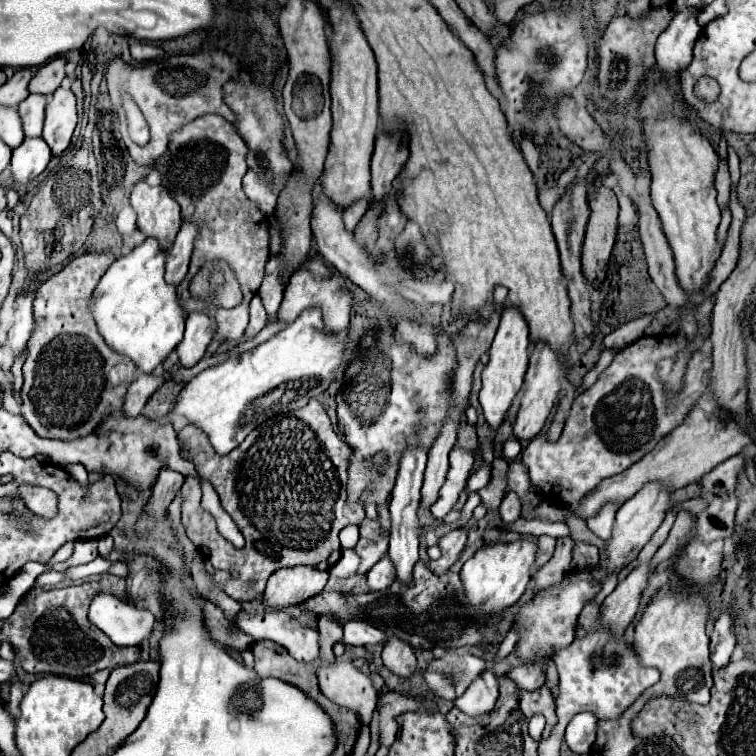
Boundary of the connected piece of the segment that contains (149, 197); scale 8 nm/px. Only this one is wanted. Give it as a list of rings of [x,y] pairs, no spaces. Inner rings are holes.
[[[138,182],[130,194],[132,208],[138,216],[136,226],[146,238],[156,238],[164,250],[174,244],[174,238],[182,224],[180,206],[168,194],[164,186],[148,186]]]

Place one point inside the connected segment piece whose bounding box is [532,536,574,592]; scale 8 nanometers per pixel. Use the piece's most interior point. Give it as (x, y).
(558, 566)

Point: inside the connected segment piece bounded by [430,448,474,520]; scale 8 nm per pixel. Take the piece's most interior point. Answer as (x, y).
(461, 461)

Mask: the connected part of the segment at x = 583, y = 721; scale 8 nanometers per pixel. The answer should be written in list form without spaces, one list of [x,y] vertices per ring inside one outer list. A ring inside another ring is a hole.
[[[582,712],[572,718],[566,728],[566,744],[574,754],[586,754],[596,739],[596,716]]]

